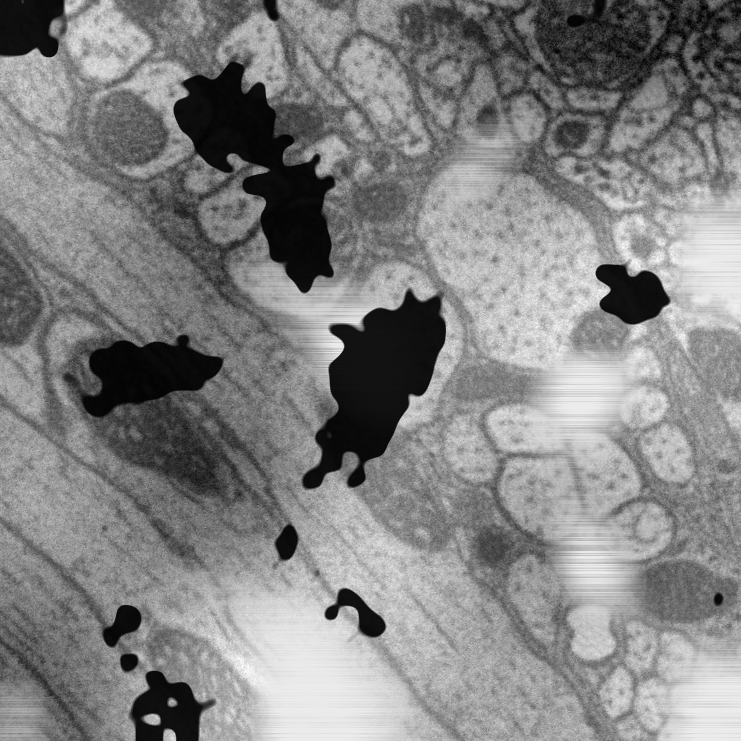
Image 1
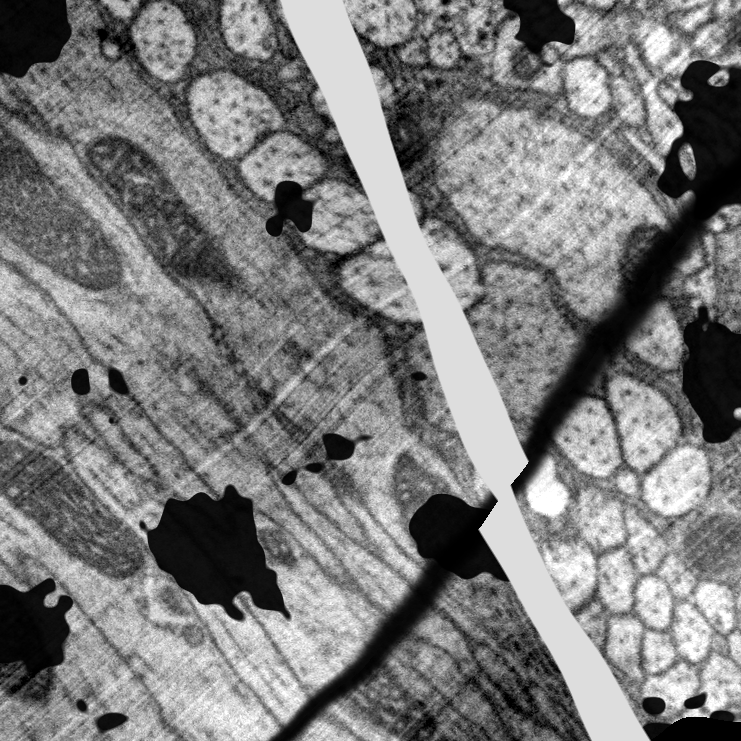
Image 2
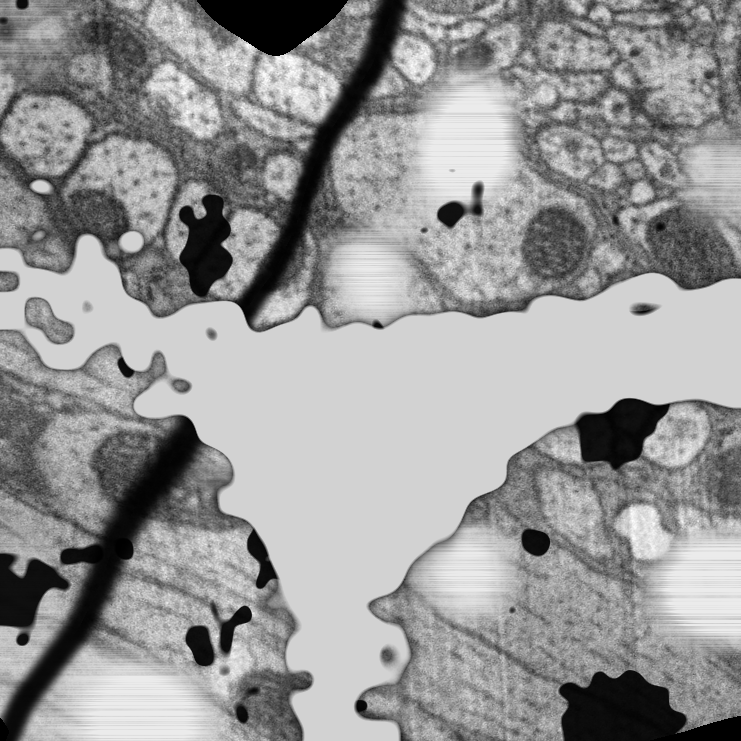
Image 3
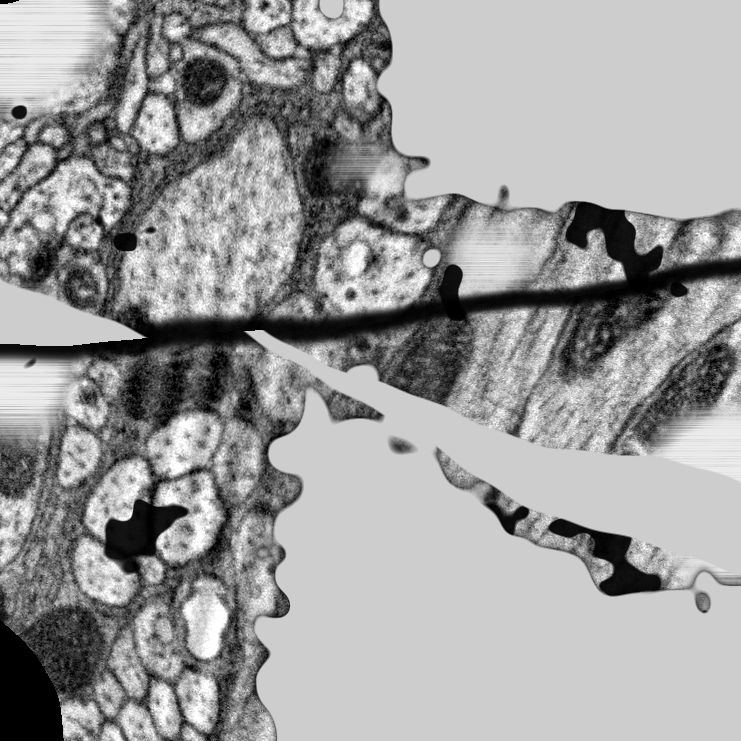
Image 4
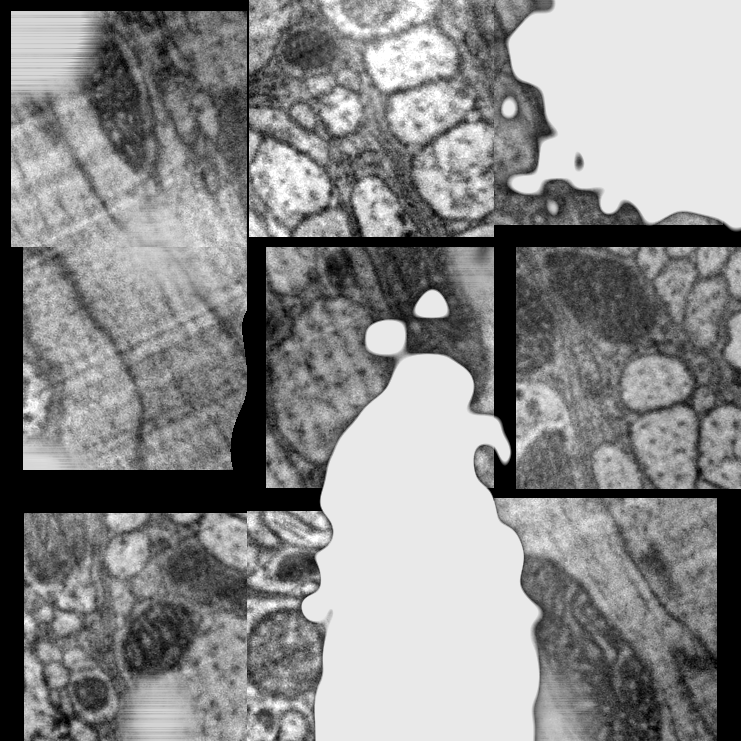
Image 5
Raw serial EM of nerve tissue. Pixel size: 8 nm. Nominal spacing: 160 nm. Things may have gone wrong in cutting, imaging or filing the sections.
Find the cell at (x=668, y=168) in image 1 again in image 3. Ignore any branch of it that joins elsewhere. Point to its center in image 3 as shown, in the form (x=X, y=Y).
(x=562, y=48)

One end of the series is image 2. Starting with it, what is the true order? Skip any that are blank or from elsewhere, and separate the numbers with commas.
2, 4, 5, 3, 1

